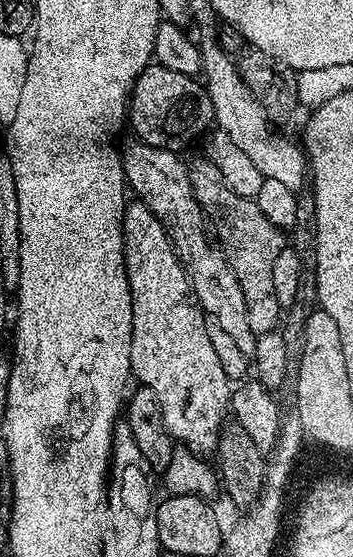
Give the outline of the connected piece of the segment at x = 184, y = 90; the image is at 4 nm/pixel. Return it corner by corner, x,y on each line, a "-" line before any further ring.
154,63
148,65
141,71
141,75
135,81
135,88
131,90
130,128
131,125
135,128
134,136
138,140
149,143
153,147
183,151
186,145
193,144
195,140
198,142
212,128
214,119
213,103
206,88
195,77
180,75
177,71
169,71
169,67
161,67

